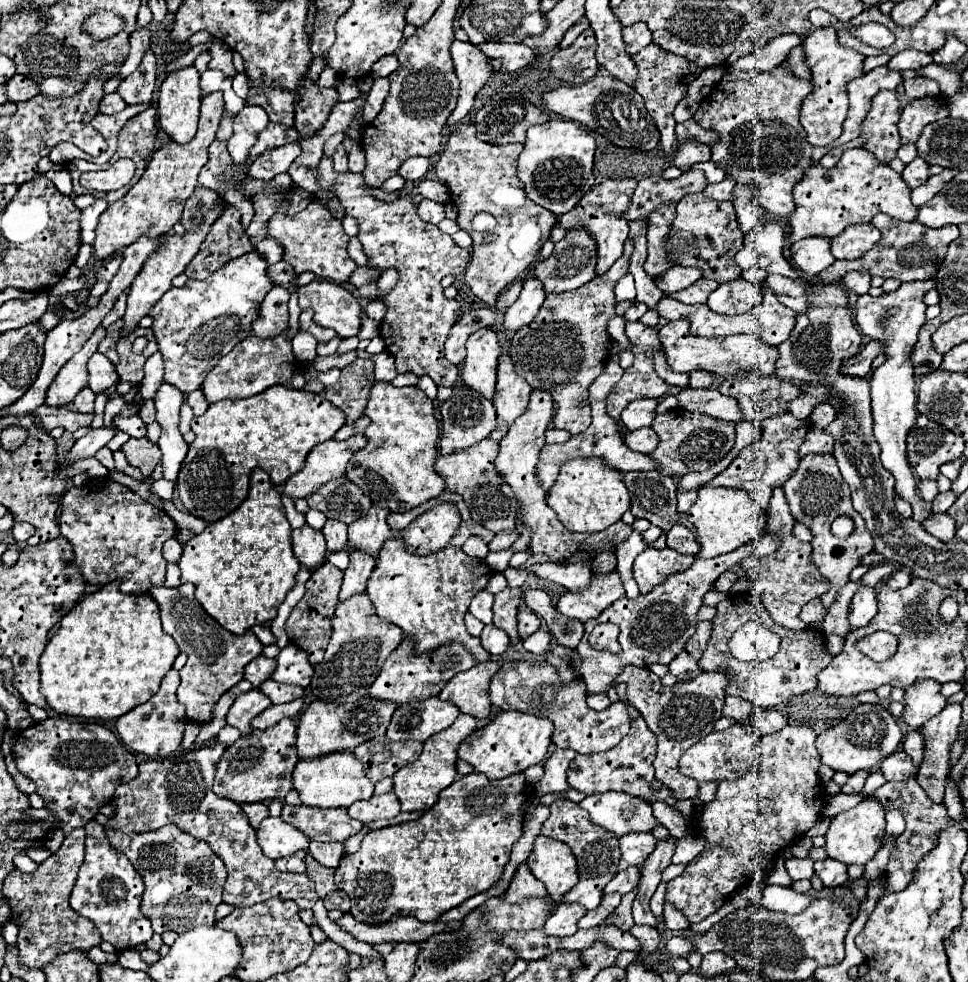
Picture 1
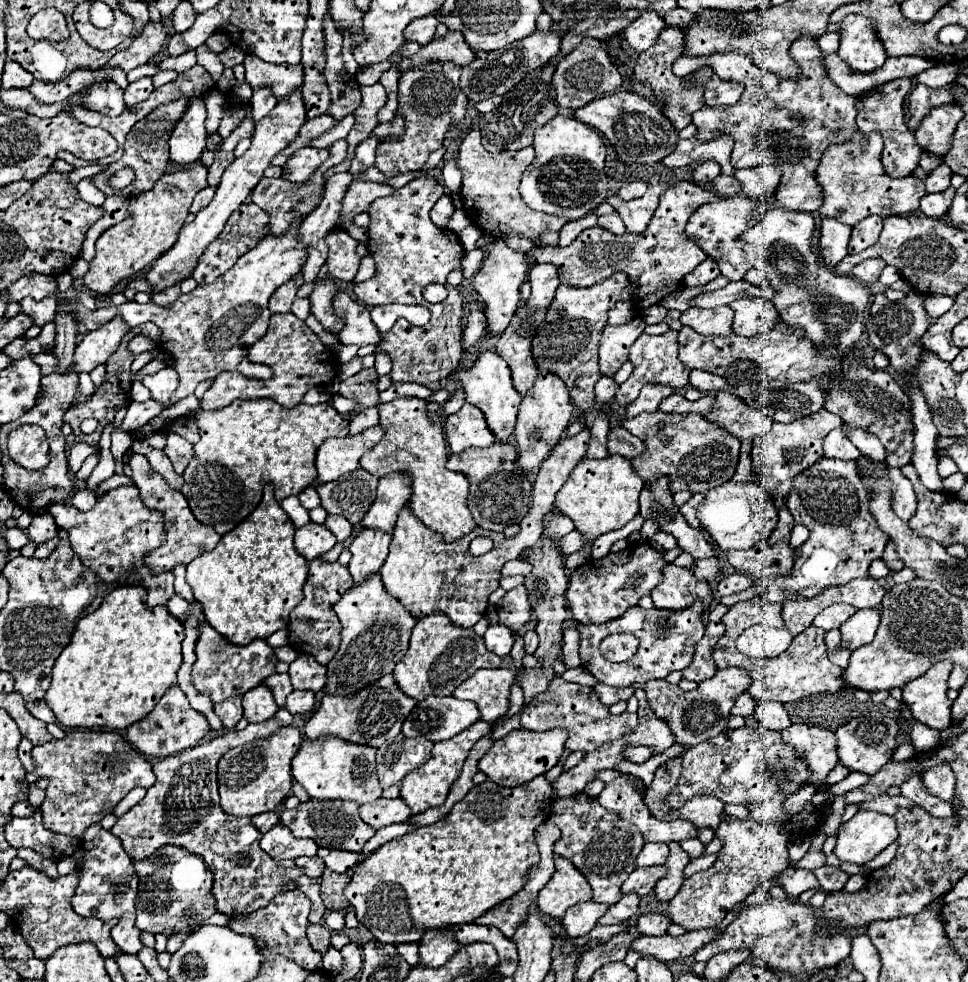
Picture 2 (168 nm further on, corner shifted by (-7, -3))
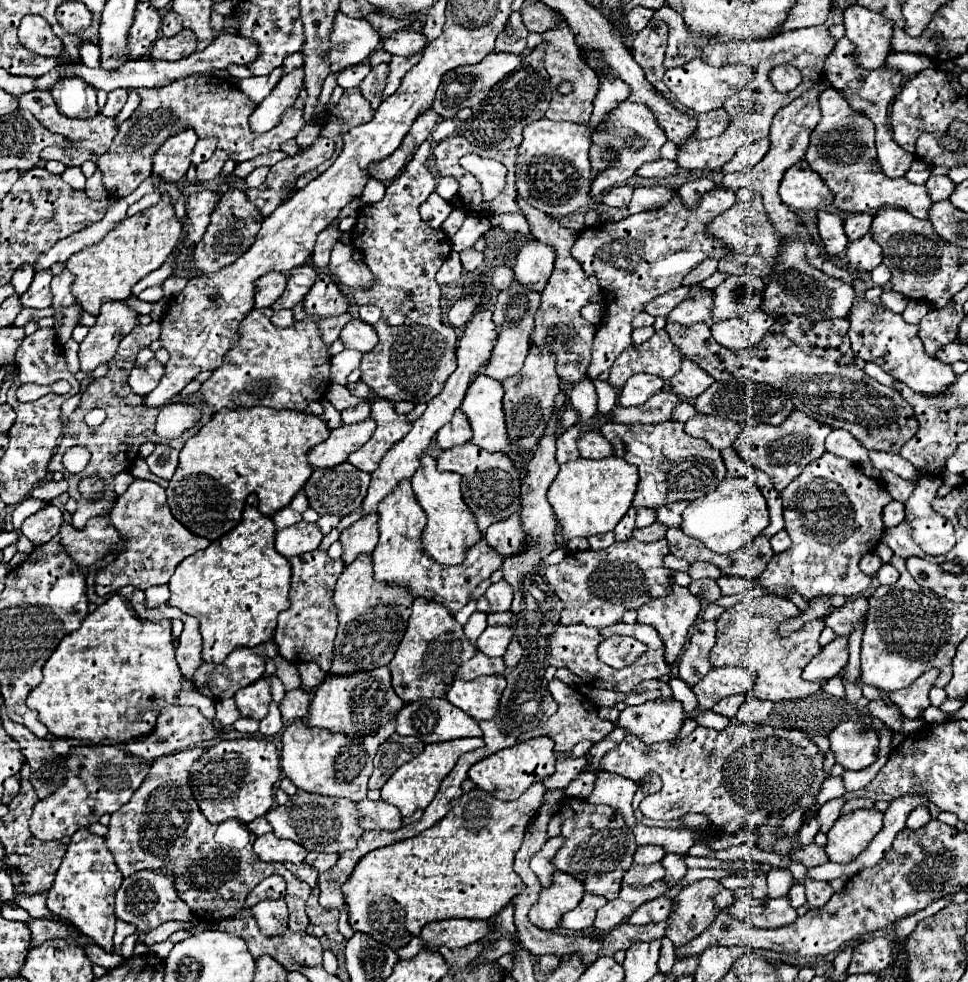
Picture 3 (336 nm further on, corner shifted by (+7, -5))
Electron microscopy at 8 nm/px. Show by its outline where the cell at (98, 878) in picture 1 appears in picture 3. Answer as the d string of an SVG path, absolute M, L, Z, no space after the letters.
M80 828L66 848L64 860L56 872L56 880L48 894L48 910L72 922L82 934L90 936L106 952L114 952L114 894L122 884L122 874L118 872L104 838L92 834L88 828Z

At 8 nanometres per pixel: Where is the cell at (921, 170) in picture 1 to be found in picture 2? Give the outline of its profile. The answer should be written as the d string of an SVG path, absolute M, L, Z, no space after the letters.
M942 162L938 168L934 168L928 178L924 180L926 190L928 192L944 192L950 186L950 178L952 178L952 170Z

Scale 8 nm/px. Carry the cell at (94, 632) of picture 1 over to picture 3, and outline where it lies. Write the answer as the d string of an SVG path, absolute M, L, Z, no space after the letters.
M114 594L108 602L100 604L92 614L88 614L84 620L82 620L82 626L74 632L70 632L60 644L58 648L54 650L54 654L48 658L48 662L44 664L44 680L30 692L28 700L26 700L26 706L28 708L34 708L38 712L38 718L40 722L48 728L48 732L56 738L78 738L78 740L88 740L92 744L100 744L100 740L116 740L116 742L126 742L130 738L140 738L142 734L148 734L152 728L154 728L154 722L156 722L156 716L158 716L158 710L166 704L176 704L176 694L180 690L180 684L182 684L182 674L180 674L180 668L176 664L176 658L174 658L174 642L172 642L172 626L170 626L170 620L162 620L162 622L150 622L150 620L142 620L128 604L126 604L126 598L122 594Z

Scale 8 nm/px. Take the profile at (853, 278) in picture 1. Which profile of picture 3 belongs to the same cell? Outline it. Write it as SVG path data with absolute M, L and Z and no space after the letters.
M870 234L860 238L858 242L850 242L846 248L846 258L850 266L858 272L870 272L882 262L882 250L874 244Z

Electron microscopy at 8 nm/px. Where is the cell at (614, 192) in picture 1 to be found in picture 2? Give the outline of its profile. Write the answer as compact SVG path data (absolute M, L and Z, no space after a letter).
M636 180L636 182L628 182L628 184L624 184L624 186L618 190L618 196L620 196L622 200L634 200L634 198L644 196L646 188L648 188L646 182L640 182L640 180Z

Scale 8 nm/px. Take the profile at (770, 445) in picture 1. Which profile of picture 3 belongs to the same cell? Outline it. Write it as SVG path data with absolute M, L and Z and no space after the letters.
M794 410L794 414L790 414L790 418L786 418L786 422L782 422L780 426L744 424L740 438L734 442L734 450L750 466L766 472L772 478L774 488L780 492L794 478L798 478L798 474L806 464L810 464L812 460L820 458L826 452L824 440L826 440L826 434L830 434L830 430L832 428L828 424L820 424L818 420Z

